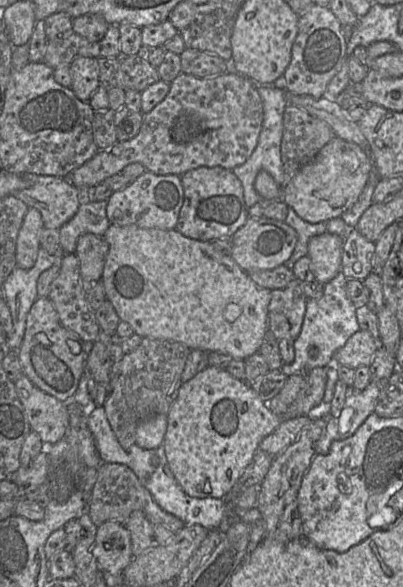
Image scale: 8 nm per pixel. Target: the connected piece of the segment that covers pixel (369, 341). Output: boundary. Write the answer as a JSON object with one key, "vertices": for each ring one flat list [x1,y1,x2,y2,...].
{"vertices":[[360,329,336,351,333,364,354,370,361,366,370,367,378,347,379,342,368,331]]}

